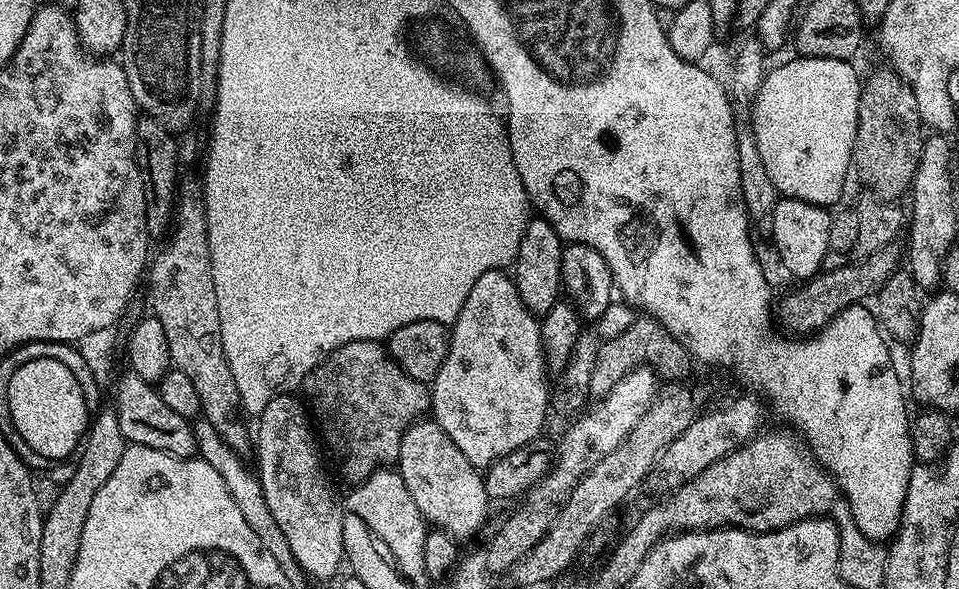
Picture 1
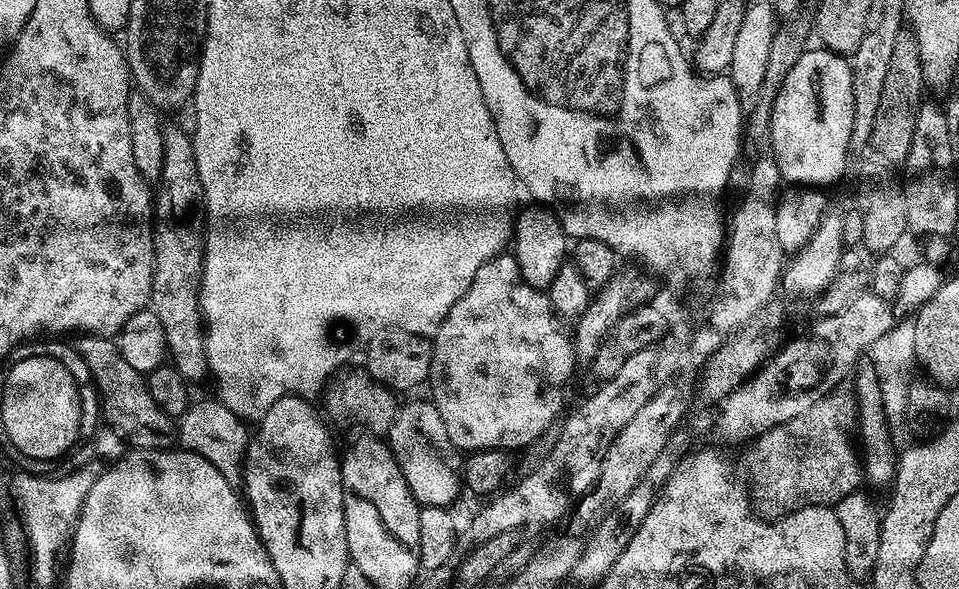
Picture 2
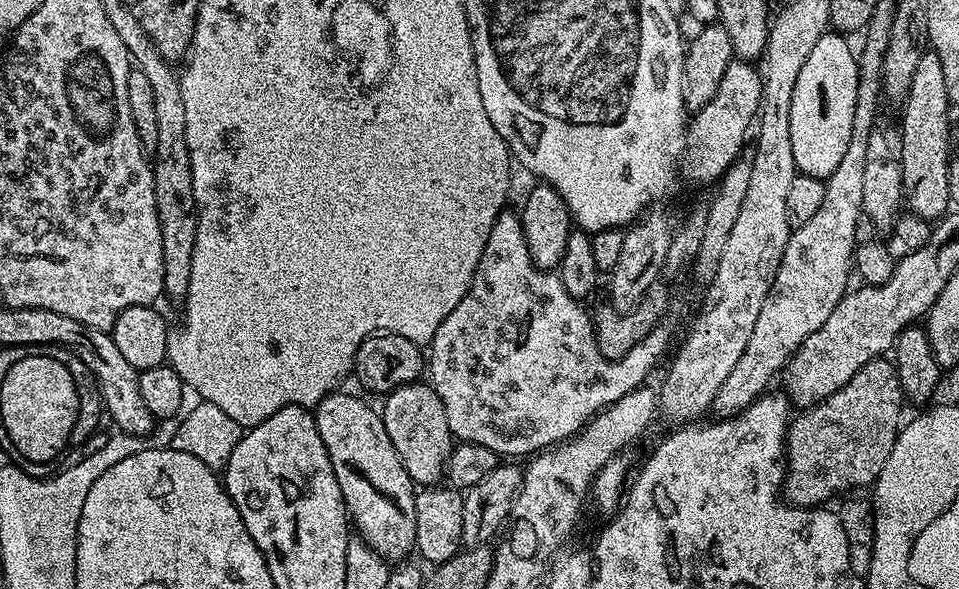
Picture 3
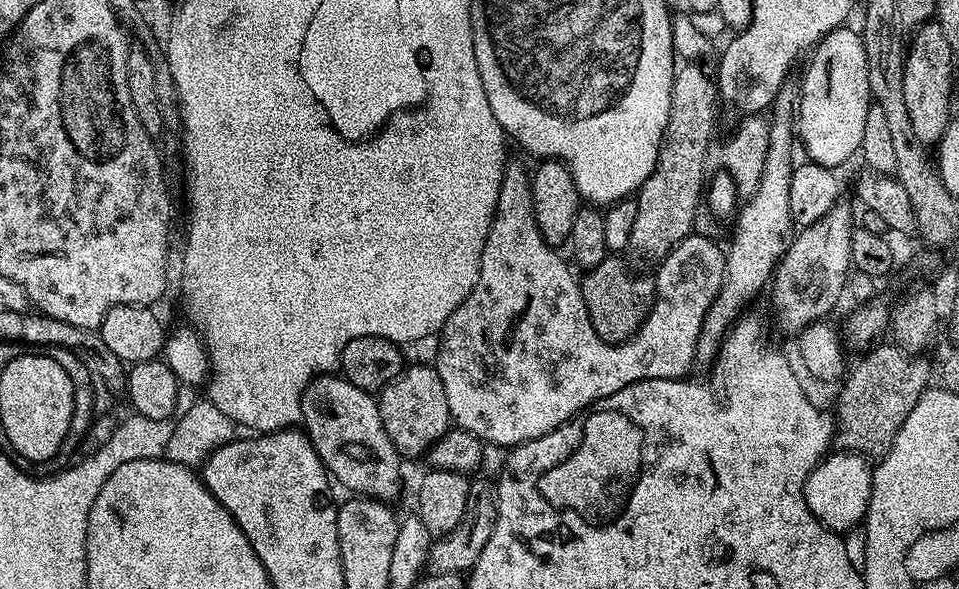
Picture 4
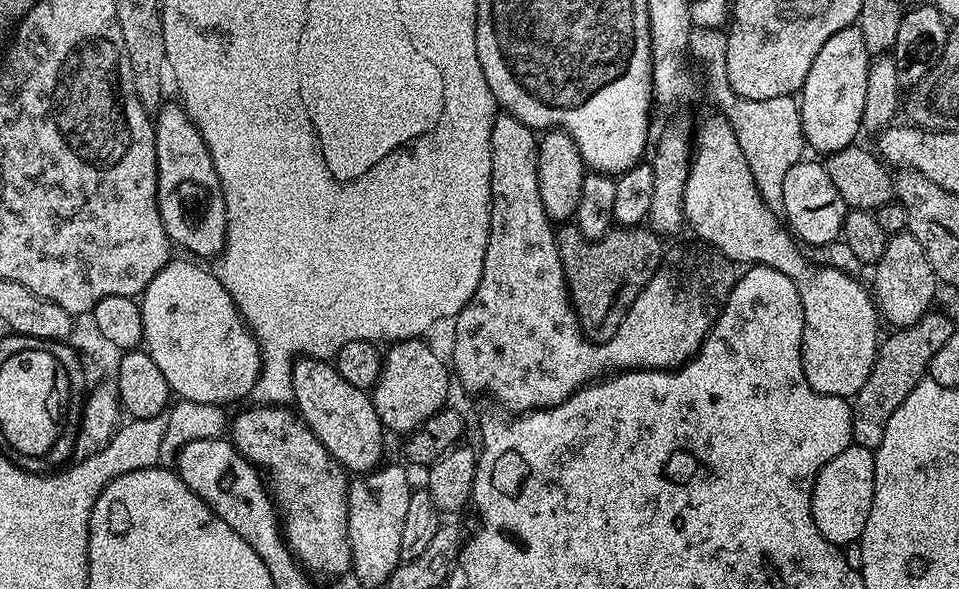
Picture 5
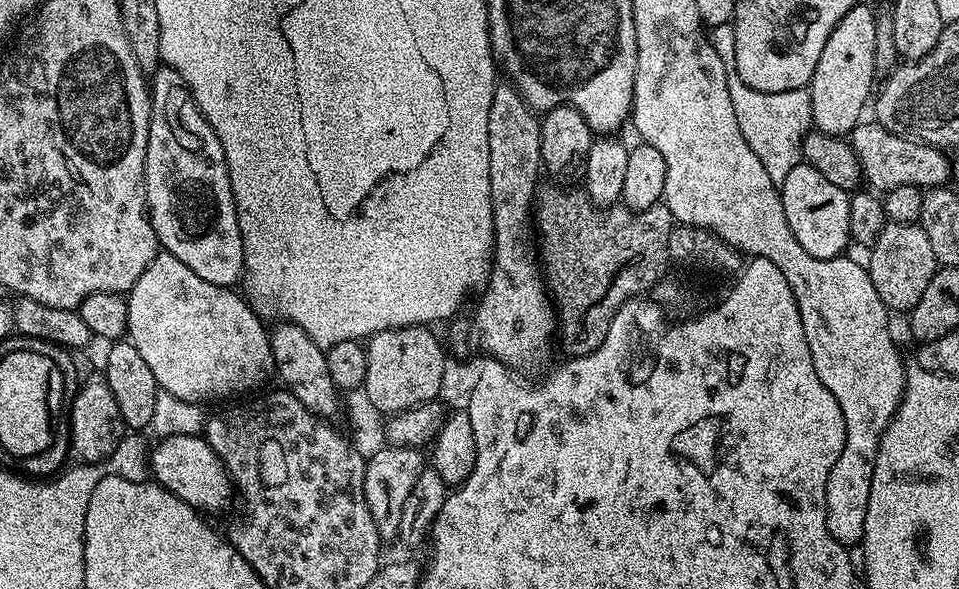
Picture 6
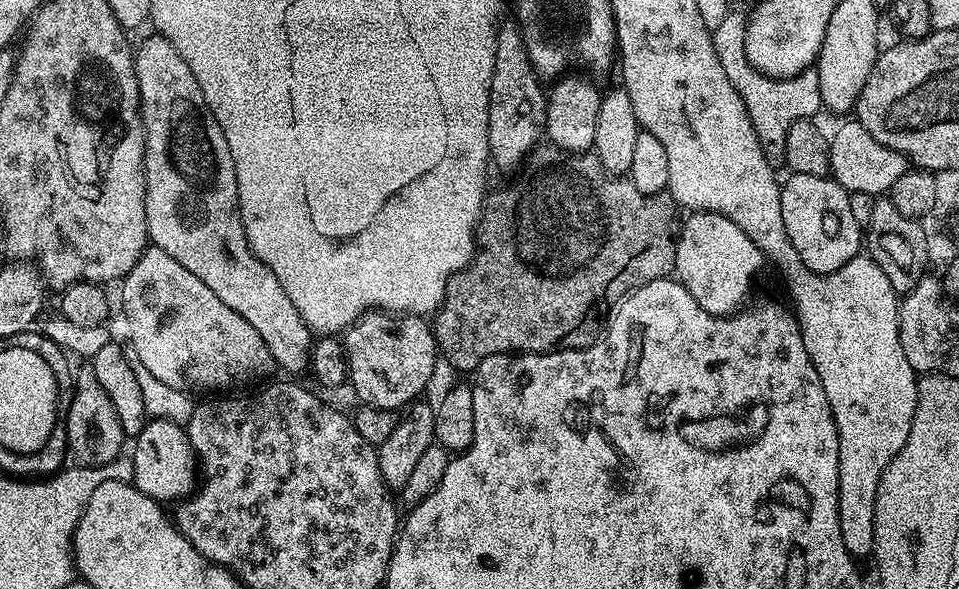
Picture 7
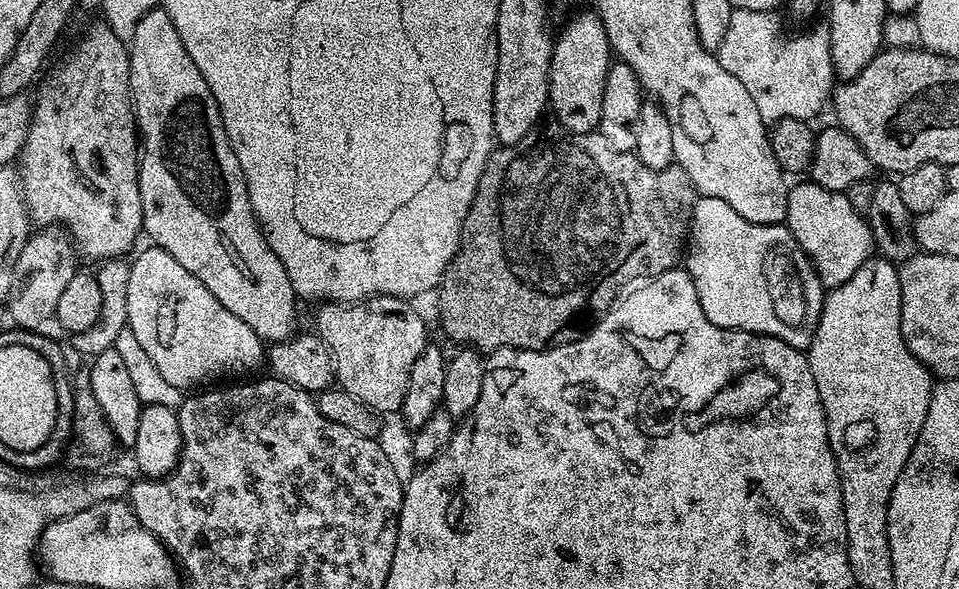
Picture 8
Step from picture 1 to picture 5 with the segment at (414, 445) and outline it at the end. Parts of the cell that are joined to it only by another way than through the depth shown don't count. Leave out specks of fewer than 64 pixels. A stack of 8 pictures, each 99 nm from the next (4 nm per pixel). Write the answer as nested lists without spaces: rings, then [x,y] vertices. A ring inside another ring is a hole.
[[[427,339],[398,340],[391,345],[389,352],[382,356],[380,378],[376,381],[375,388],[371,389],[372,405],[378,414],[380,423],[389,433],[411,434],[425,424],[435,412],[440,411],[449,403],[448,400],[448,376],[450,380],[450,368],[447,363],[440,361],[440,356],[427,344]]]

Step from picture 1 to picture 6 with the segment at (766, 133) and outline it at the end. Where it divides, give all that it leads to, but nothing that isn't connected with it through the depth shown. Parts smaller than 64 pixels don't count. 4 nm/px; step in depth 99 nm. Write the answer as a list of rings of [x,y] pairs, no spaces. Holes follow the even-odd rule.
[[[858,2],[833,27],[833,32],[826,38],[825,45],[818,60],[817,68],[813,72],[810,83],[812,93],[812,122],[815,131],[824,132],[827,136],[847,137],[853,132],[857,124],[861,123],[864,107],[869,107],[870,97],[874,92],[872,79],[877,79],[874,62],[874,34],[876,12],[868,9],[864,2]]]

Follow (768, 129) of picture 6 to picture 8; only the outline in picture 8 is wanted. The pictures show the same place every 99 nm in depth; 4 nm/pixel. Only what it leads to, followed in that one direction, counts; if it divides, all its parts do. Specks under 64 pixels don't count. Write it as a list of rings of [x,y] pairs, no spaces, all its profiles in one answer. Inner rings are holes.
[[[733,8],[726,34],[714,55],[725,70],[730,70],[730,74],[746,86],[750,98],[754,98],[754,106],[758,106],[758,114],[762,114],[765,122],[782,118],[808,122],[811,116],[826,108],[834,91],[828,26],[820,22],[809,32],[786,36],[778,17],[776,12]]]

